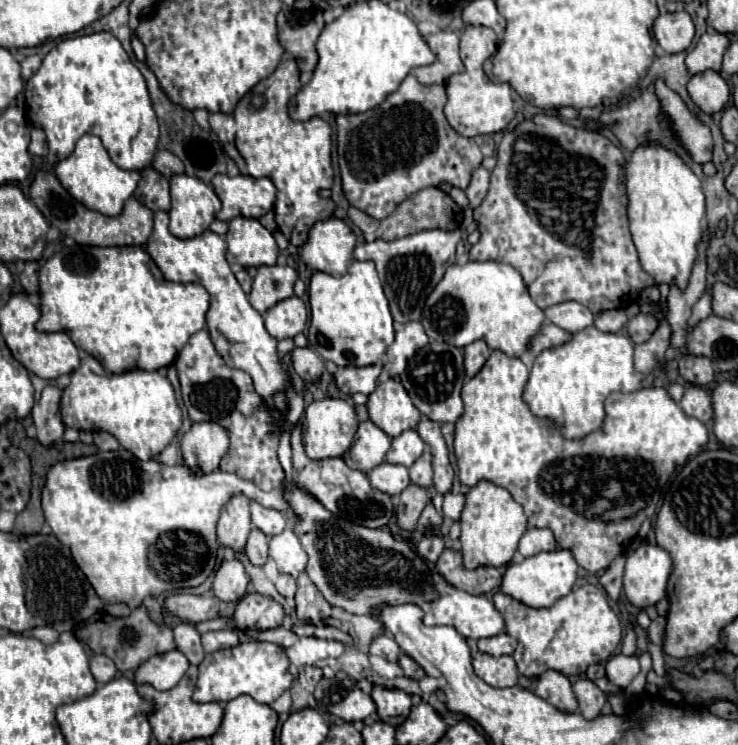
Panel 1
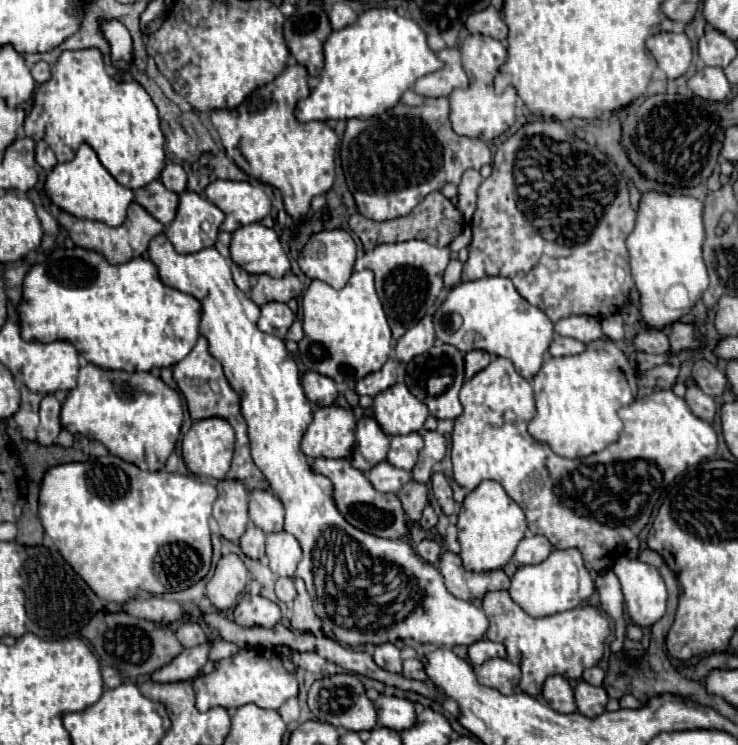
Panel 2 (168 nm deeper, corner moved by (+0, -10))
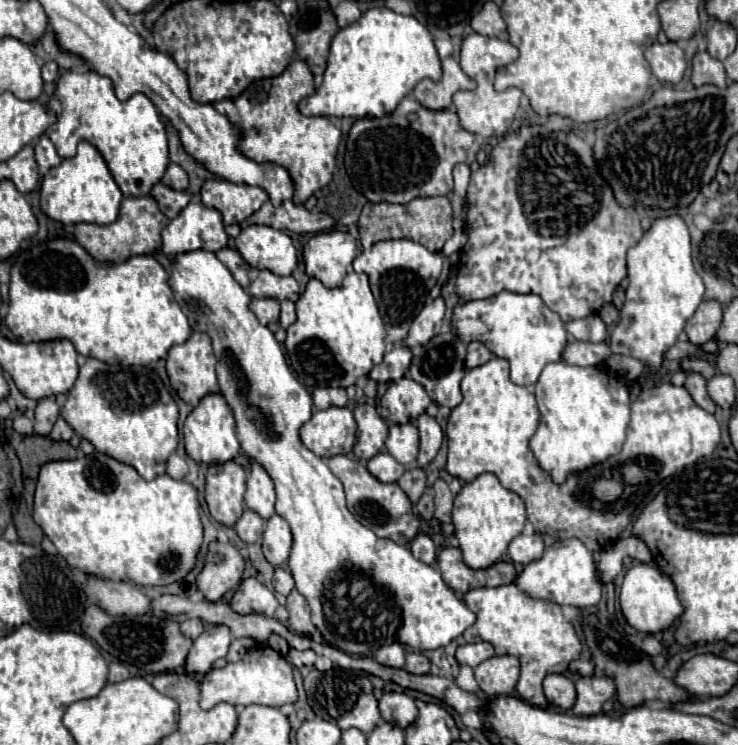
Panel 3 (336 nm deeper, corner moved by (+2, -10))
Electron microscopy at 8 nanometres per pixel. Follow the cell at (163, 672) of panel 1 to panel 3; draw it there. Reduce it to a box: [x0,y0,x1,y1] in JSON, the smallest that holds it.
[184,625,232,673]

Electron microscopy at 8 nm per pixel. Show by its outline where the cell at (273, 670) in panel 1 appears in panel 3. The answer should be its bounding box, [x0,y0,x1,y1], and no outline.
[200,647,298,709]

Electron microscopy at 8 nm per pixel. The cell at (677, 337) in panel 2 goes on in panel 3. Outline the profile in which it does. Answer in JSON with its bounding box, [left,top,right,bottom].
[686,301,722,345]

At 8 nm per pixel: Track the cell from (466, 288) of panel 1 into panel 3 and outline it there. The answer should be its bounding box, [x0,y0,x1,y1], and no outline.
[454,291,568,387]

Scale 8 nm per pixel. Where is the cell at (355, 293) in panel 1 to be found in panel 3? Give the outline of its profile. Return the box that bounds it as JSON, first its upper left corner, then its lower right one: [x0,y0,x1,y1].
[286,273,384,389]

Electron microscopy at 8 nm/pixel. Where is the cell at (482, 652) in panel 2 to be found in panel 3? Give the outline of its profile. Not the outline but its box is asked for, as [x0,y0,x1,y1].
[456,643,494,669]

